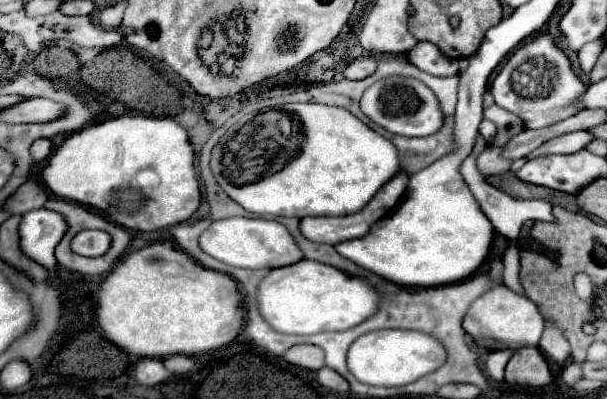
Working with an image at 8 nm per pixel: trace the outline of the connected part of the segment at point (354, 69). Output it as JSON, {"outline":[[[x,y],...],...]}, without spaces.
{"outline":[[[371,56],[359,58],[359,60],[355,60],[353,64],[347,66],[345,78],[349,78],[349,80],[363,80],[363,78],[367,78],[369,74],[373,74],[375,68],[377,68],[377,60],[375,60],[375,58],[371,58]]]}

